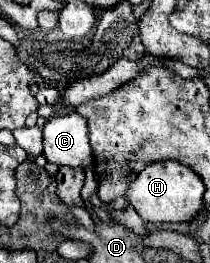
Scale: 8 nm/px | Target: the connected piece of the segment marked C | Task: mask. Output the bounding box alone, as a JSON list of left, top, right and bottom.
[43,115,91,167]

